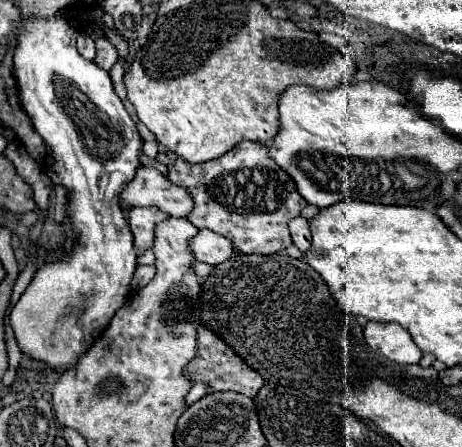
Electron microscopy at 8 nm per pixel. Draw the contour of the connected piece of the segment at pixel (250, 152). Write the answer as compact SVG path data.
M241 141L223 157L205 163L187 163L177 157L169 163L167 179L193 197L195 207L187 219L197 229L211 229L227 237L241 253L271 255L287 249L293 243L289 221L299 217L307 205L291 175L267 155L267 145L257 141Z

